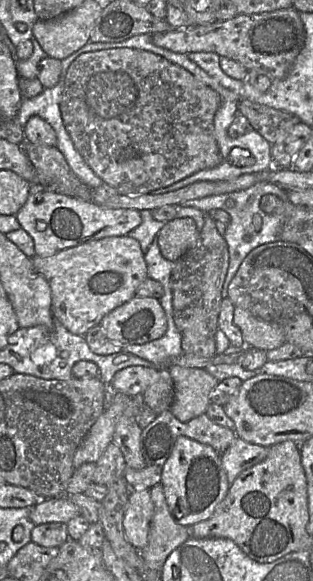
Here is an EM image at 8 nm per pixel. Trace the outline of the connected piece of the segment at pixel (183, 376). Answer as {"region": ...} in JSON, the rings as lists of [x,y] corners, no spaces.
{"region":[[[170,366],[168,372],[174,384],[172,414],[181,422],[206,414],[217,379],[202,368]]]}

